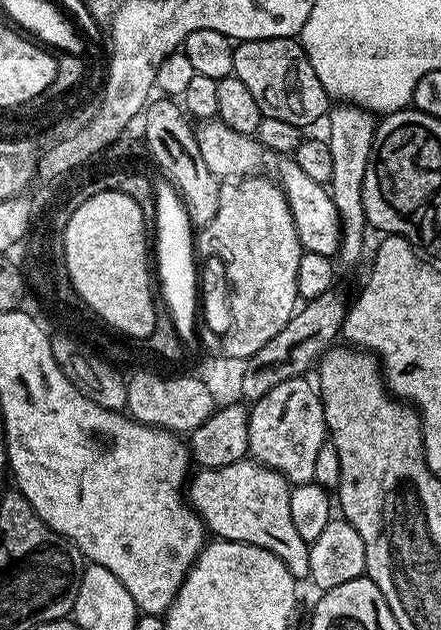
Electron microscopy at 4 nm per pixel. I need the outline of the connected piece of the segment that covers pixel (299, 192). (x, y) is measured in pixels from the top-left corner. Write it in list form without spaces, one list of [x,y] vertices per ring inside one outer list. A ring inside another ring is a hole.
[[[217,118],[203,121],[197,127],[195,136],[197,145],[200,146],[200,154],[214,176],[222,180],[236,180],[263,175],[275,180],[281,186],[292,210],[293,222],[303,249],[331,258],[337,255],[342,242],[342,227],[336,204],[332,202],[329,189],[323,184],[313,182],[312,178],[296,165],[291,155],[268,150],[255,137],[242,135]]]

